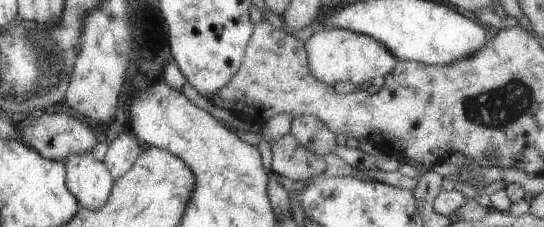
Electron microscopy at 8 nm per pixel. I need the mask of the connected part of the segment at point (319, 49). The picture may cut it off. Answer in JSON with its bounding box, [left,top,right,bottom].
[304,28,397,87]

